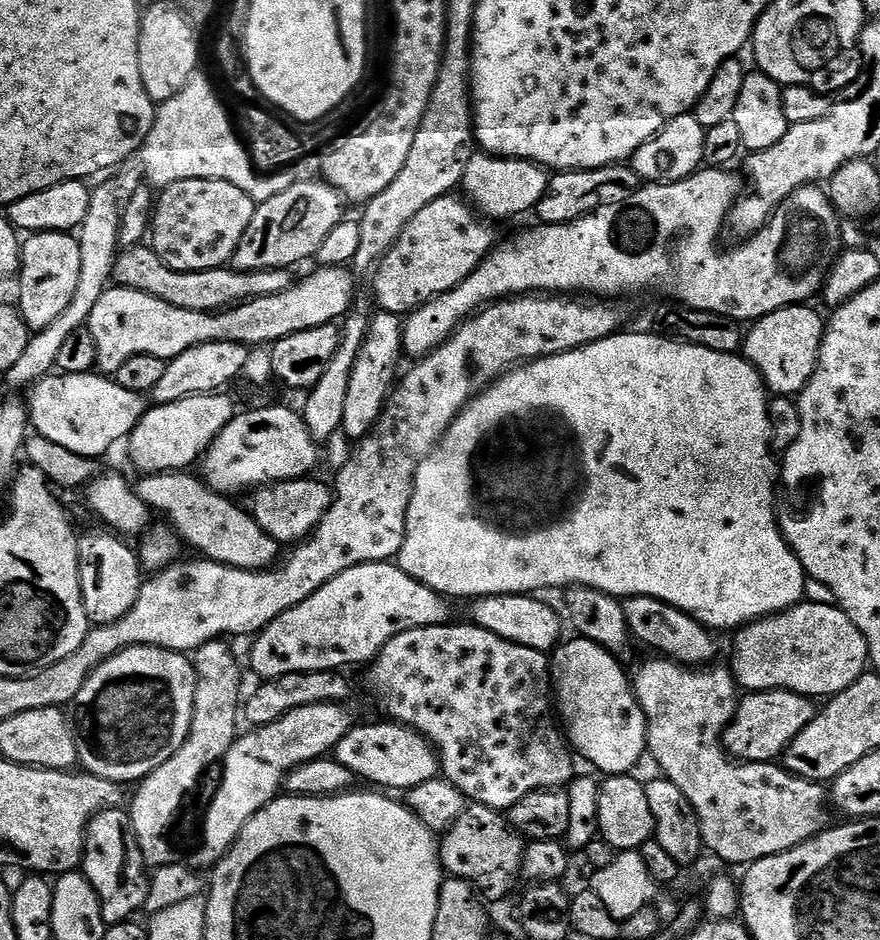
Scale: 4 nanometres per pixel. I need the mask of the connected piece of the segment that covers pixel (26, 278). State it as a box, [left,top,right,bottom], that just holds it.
[18,232,82,330]

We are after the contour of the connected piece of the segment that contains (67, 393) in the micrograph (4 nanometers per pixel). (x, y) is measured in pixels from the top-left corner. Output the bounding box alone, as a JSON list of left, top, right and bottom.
[28,371,146,458]

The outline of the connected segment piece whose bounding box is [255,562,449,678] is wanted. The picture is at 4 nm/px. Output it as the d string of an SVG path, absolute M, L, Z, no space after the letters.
M381 562L378 564L359 564L342 574L338 574L335 580L331 580L326 588L319 588L310 598L306 598L302 604L294 606L289 612L284 612L280 619L265 628L263 633L255 637L256 640L256 672L260 678L275 678L294 674L298 670L344 670L351 660L375 661L379 651L386 642L390 642L392 637L407 632L410 628L425 628L447 621L449 601L432 588L426 588L418 580L411 579L407 574L400 571L399 567L392 562Z

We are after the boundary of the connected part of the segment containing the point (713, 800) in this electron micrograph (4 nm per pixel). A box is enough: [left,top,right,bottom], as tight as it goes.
[631,658,829,866]

